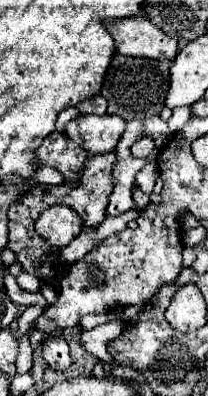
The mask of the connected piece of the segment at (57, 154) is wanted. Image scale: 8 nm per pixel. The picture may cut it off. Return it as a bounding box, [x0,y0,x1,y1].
[37,132,87,180]

